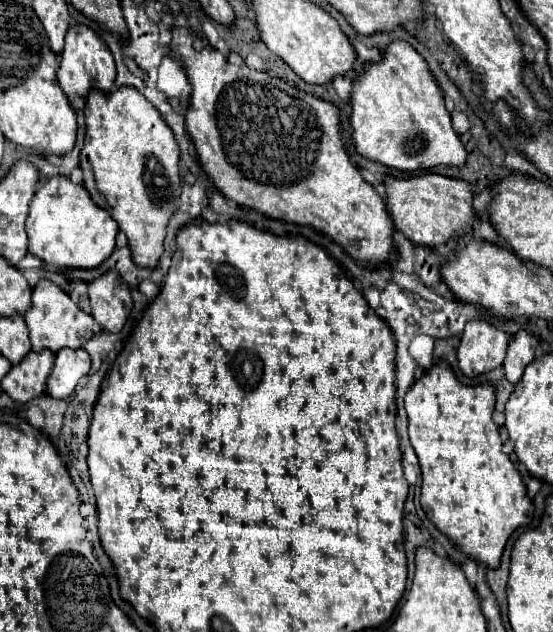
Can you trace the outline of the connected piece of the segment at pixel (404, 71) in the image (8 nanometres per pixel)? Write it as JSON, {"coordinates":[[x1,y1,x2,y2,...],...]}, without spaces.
{"coordinates":[[392,41,386,51,382,53,380,61,368,63,364,71,352,81,352,95,350,95,350,123,354,131,354,147,360,155,378,161,386,167,400,169,400,171,418,171,436,165,456,165,462,167,466,161,466,149,452,129,450,113,444,105,444,97,436,79,432,77,428,63,422,55,408,43,408,41]]}

